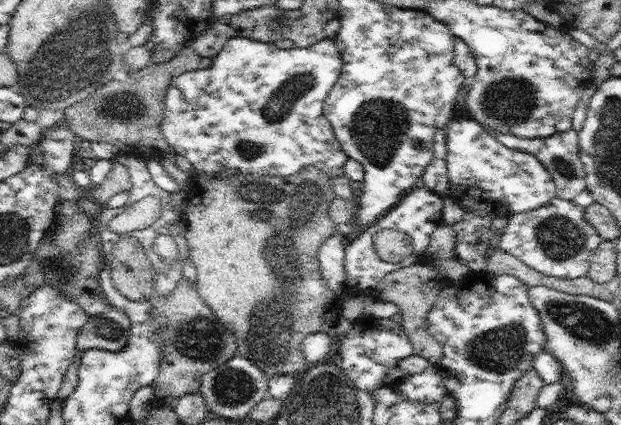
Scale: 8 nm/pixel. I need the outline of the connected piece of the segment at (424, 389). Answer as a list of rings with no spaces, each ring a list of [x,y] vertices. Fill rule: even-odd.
[[[430,367],[418,374],[409,375],[406,380],[398,380],[386,384],[394,387],[399,393],[406,395],[412,402],[424,404],[442,404],[442,398],[448,395],[444,378],[437,368]]]

